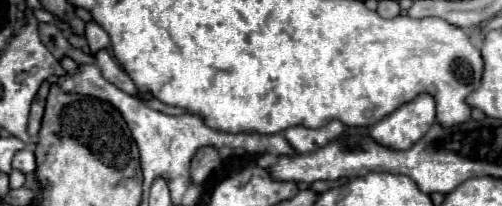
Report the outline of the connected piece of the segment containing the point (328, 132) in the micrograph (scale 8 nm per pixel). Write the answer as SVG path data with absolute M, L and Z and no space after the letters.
M332 120L326 126L316 130L304 128L304 126L292 126L286 130L286 140L296 152L310 154L310 152L316 152L320 146L326 146L328 142L336 140L342 132L344 132L344 124Z

